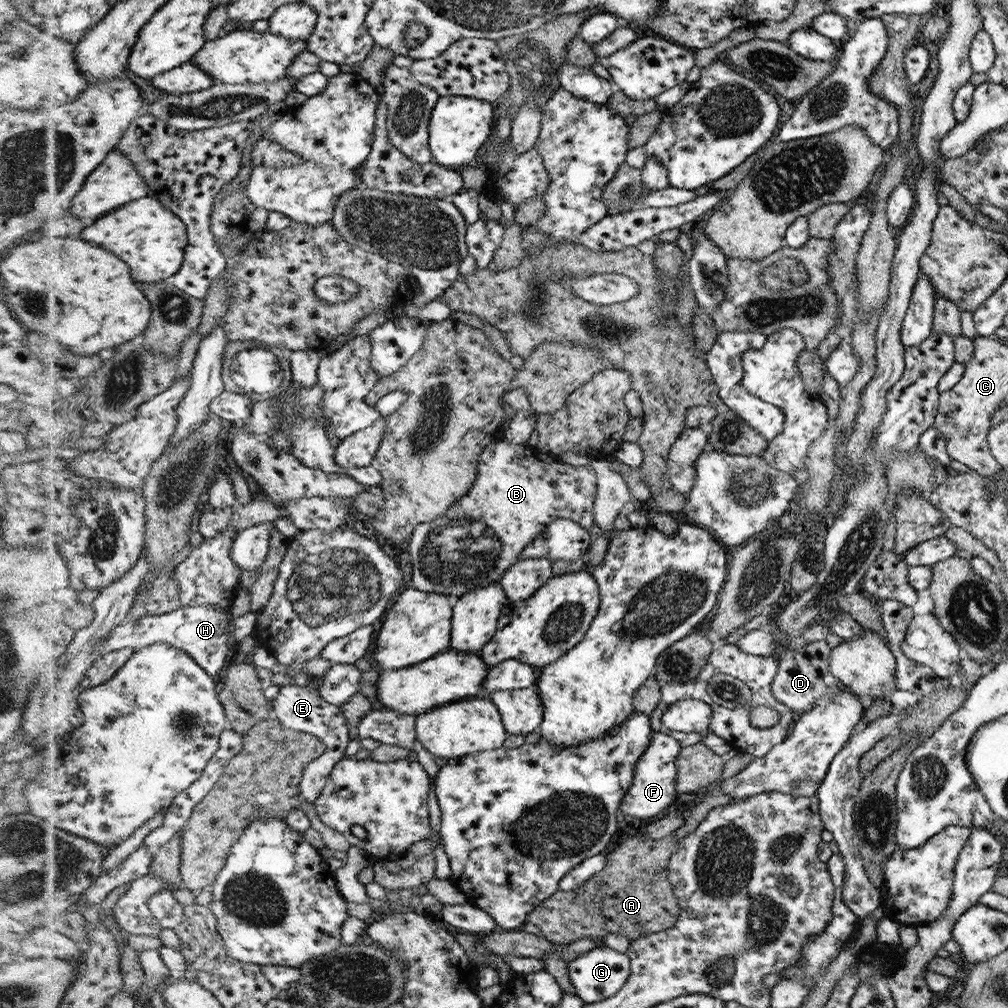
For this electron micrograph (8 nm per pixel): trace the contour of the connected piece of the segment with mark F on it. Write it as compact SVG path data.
M653 730L652 742L645 750L644 756L637 762L633 785L630 786L630 790L621 802L622 814L640 818L643 822L648 823L660 818L662 814L672 808L672 804L676 800L676 788L674 788L676 760L682 748L681 742L678 742L678 739L675 739L672 734L662 734L662 731Z

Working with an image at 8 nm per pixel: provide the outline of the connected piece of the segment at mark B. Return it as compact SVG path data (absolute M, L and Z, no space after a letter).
M498 440L485 446L478 461L477 480L448 513L434 521L418 525L410 546L412 588L445 594L453 600L465 596L478 587L498 583L506 570L521 561L522 552L558 518L580 522L590 532L595 523L594 502L597 494L597 474L589 465L579 467L564 463L558 456L544 453L528 444L514 444Z

